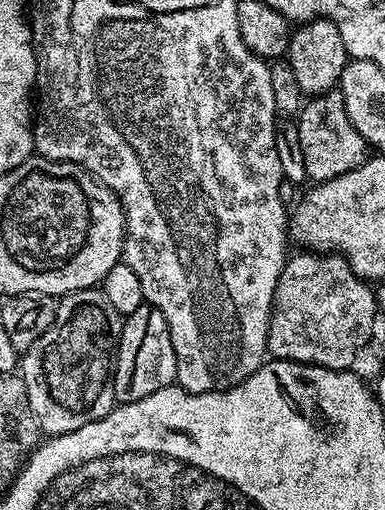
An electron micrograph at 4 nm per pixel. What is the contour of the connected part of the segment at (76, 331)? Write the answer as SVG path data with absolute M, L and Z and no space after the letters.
M103 290L71 291L57 302L52 324L27 344L28 352L22 355L22 378L30 409L45 436L82 429L82 425L106 417L117 406L112 372L124 320Z

